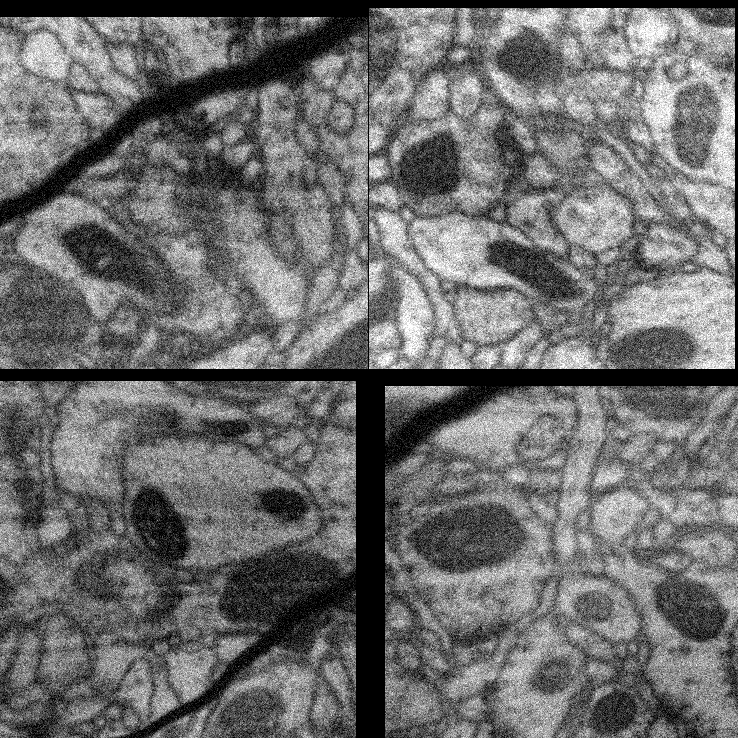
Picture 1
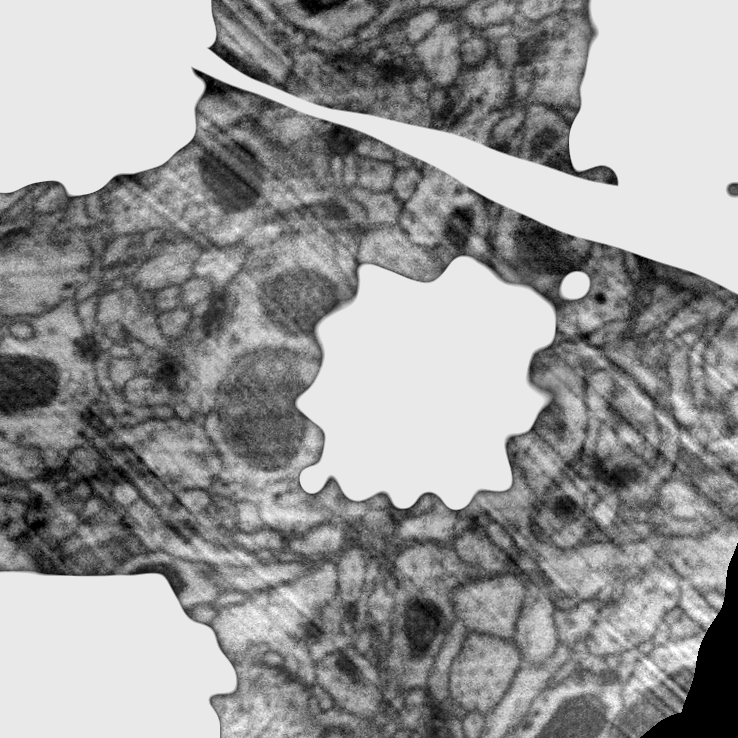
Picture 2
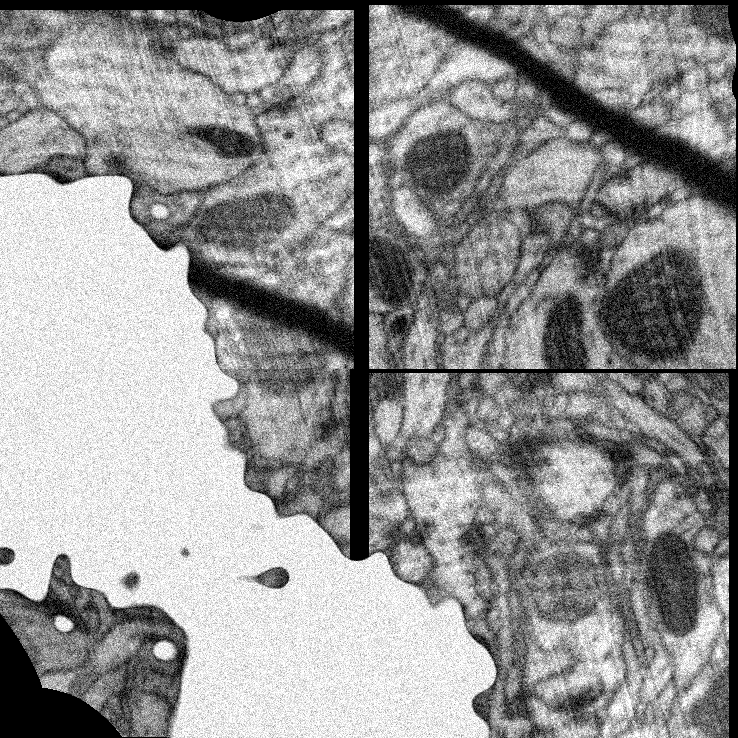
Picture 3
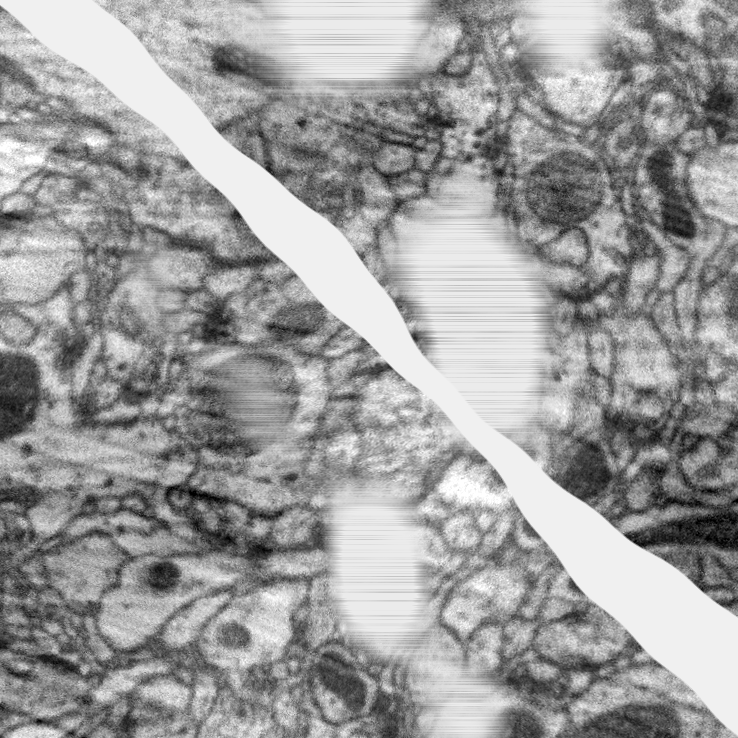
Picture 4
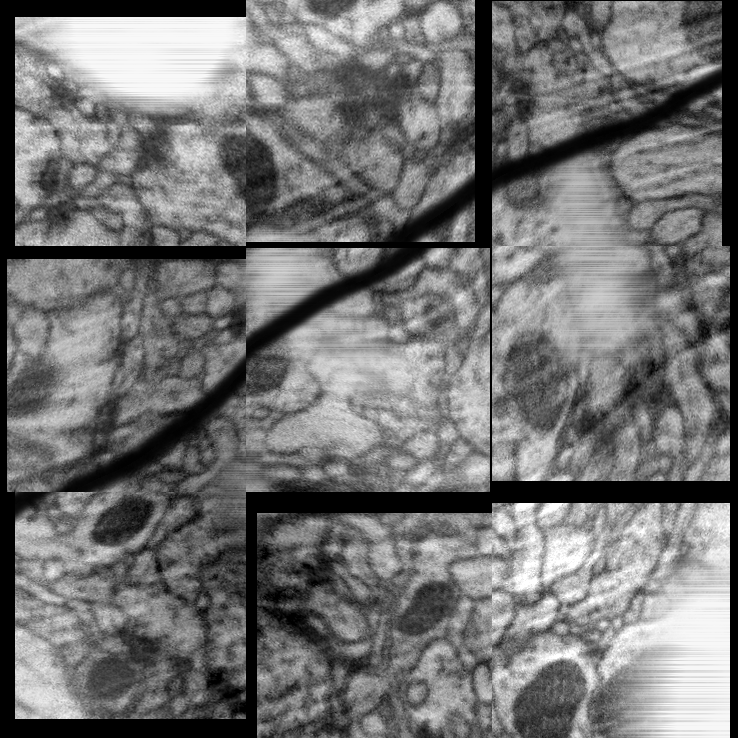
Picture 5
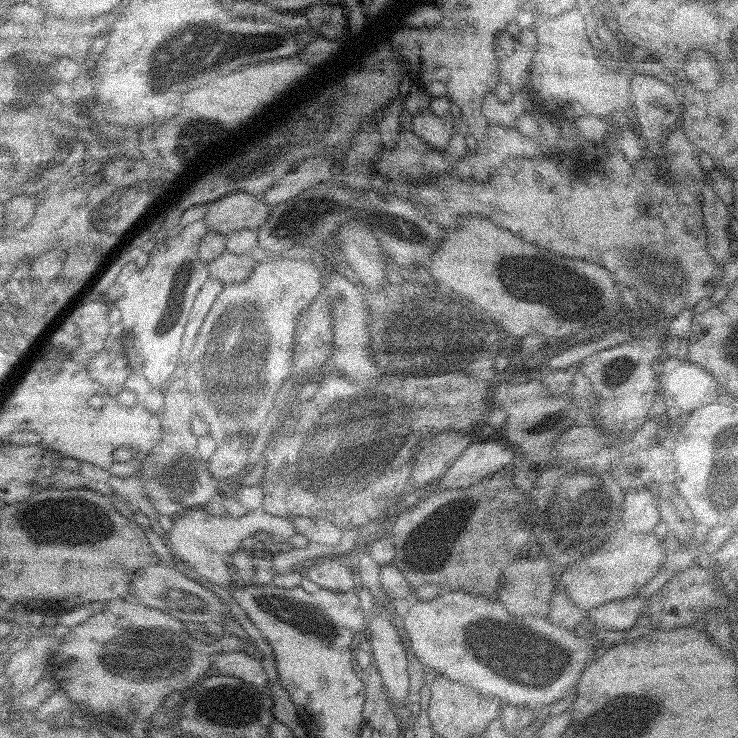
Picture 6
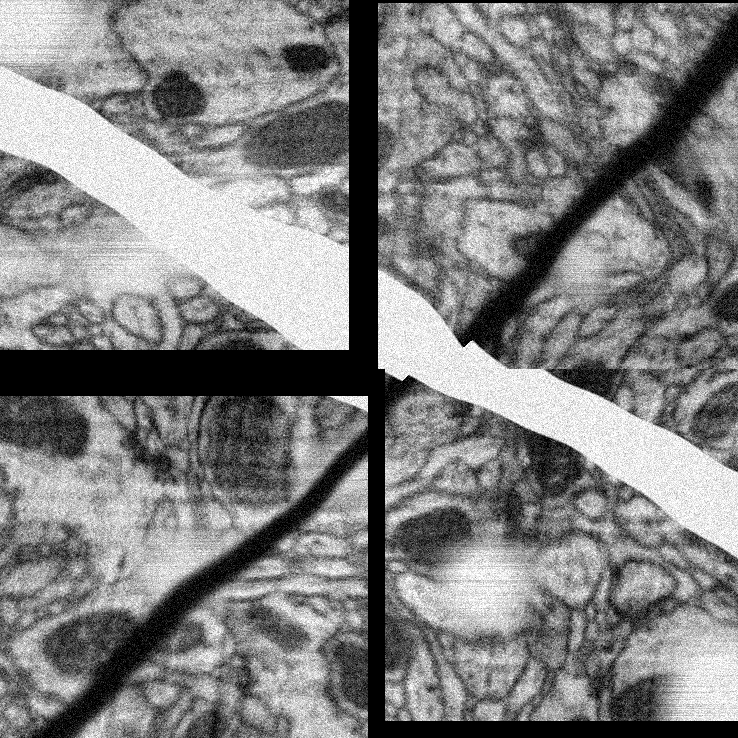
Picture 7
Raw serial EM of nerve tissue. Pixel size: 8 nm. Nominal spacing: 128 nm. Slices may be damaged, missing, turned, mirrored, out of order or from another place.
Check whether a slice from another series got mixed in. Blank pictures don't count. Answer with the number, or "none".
none

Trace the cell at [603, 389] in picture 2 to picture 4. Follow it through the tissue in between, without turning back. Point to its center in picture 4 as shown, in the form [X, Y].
[599, 345]

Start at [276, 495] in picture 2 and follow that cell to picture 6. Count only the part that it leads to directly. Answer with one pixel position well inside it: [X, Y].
[238, 357]

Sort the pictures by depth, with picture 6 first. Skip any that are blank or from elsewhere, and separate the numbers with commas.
6, 1, 7, 3, 4, 2, 5

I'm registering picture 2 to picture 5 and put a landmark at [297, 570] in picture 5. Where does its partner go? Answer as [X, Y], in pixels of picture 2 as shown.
[297, 624]

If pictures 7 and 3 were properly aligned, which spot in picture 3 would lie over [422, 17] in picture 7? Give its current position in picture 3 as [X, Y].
[340, 73]

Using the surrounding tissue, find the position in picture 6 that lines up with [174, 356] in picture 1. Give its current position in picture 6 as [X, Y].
[584, 346]

